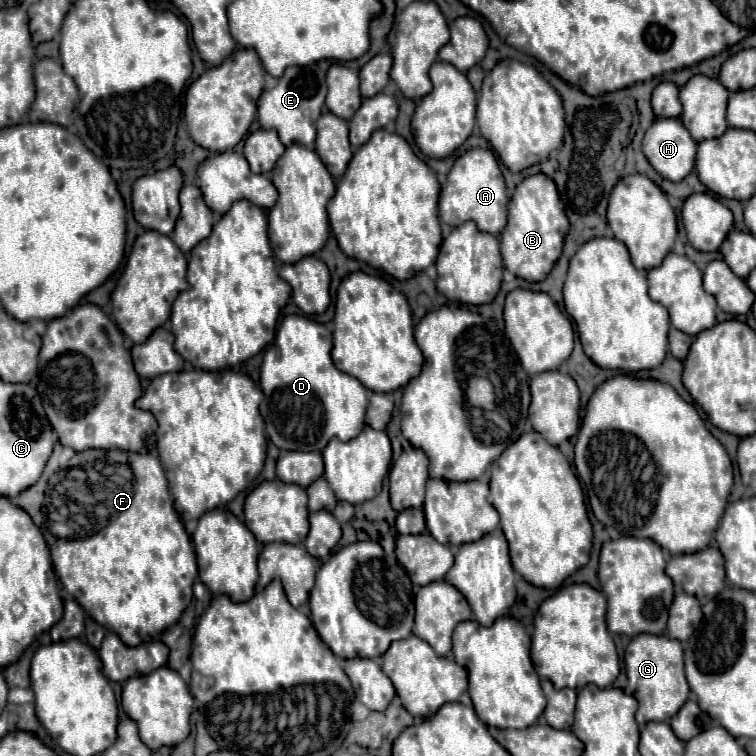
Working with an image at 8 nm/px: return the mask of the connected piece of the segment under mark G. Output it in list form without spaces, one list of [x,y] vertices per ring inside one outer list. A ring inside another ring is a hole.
[[[640,633],[632,637],[624,651],[624,664],[627,675],[625,692],[638,699],[636,721],[640,725],[648,721],[668,721],[676,711],[684,705],[690,695],[686,677],[684,677],[684,661],[682,661],[682,645],[676,639],[666,635]]]

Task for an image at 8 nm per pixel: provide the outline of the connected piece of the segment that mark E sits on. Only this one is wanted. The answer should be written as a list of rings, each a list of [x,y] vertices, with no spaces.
[[[316,63],[304,67],[288,67],[282,77],[275,79],[265,76],[264,93],[258,99],[258,121],[262,129],[276,129],[278,137],[284,145],[288,143],[304,143],[304,147],[312,147],[316,139],[314,121],[320,117],[326,99],[326,79],[324,71]]]

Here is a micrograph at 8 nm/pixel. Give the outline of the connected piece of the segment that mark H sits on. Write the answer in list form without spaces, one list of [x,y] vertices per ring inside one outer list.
[[[656,119],[644,135],[642,149],[664,179],[682,181],[694,169],[696,141],[678,119]]]

